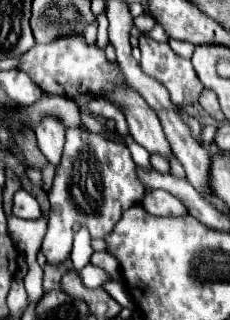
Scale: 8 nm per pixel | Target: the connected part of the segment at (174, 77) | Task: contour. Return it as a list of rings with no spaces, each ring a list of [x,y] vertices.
[[[139,36],[141,48],[141,70],[161,82],[171,96],[175,106],[187,106],[197,102],[203,86],[193,74],[193,64],[177,54],[173,54],[169,44],[157,42],[151,36]]]

